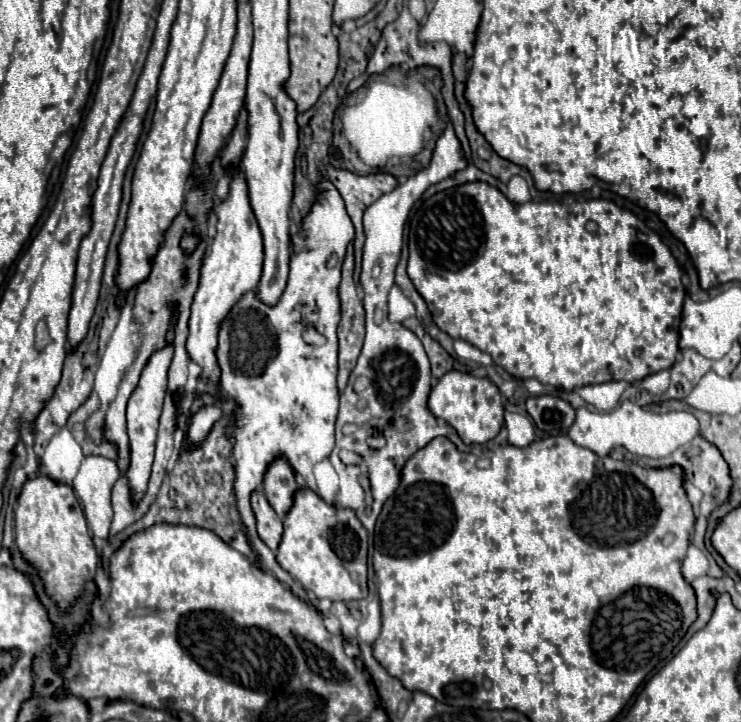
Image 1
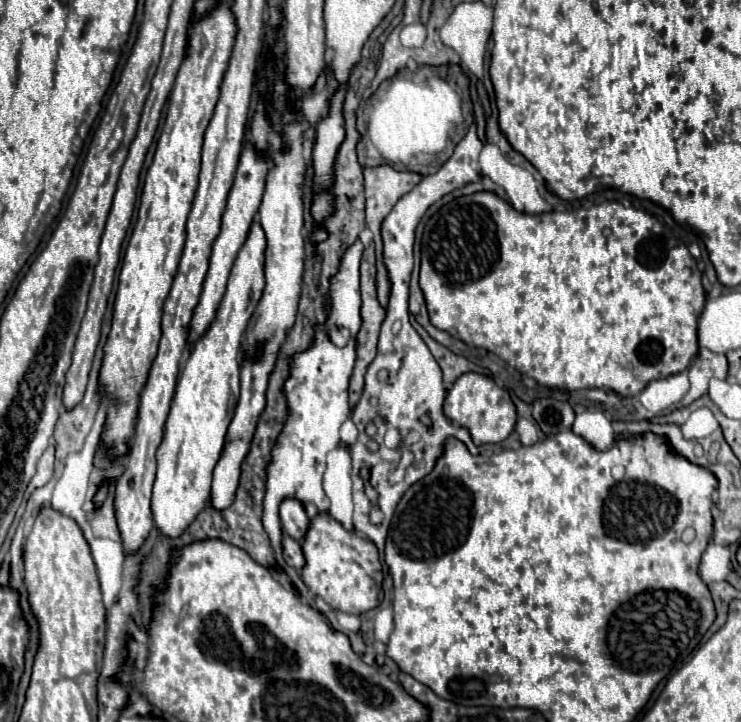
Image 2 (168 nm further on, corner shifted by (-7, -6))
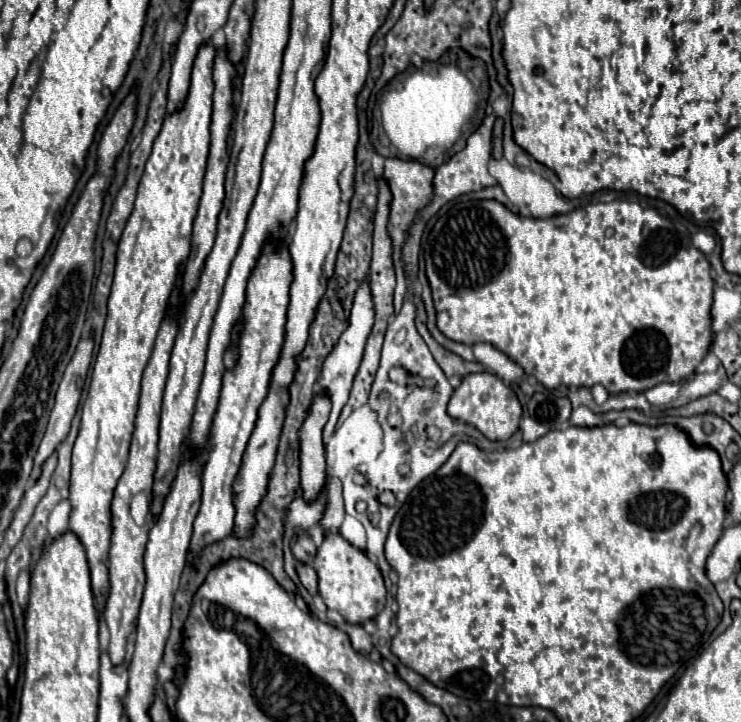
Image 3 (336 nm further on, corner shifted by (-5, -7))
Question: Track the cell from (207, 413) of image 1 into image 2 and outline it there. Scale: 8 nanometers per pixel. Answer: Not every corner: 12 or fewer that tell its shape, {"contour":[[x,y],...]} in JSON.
{"contour":[[253,224],[179,374],[151,514],[177,538],[209,500],[263,292]]}

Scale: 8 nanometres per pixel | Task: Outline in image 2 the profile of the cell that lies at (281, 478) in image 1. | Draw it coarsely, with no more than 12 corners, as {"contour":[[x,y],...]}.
{"contour":[[283,500],[283,532],[303,542],[309,518],[297,500]]}

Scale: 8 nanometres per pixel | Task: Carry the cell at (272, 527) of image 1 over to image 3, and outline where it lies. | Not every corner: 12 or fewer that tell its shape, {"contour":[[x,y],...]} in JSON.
{"contour":[[297,561],[297,575],[311,595],[317,593],[313,567]]}

